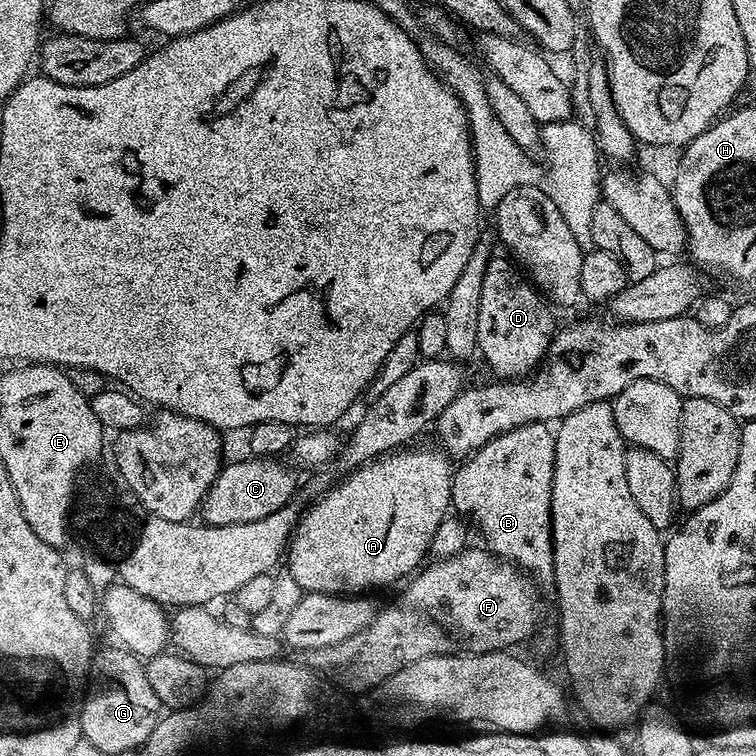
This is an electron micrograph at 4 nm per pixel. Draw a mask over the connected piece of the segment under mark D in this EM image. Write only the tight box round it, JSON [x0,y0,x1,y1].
[476,254,558,380]

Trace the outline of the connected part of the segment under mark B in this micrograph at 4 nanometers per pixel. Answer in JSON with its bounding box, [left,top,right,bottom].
[452,423,556,581]

